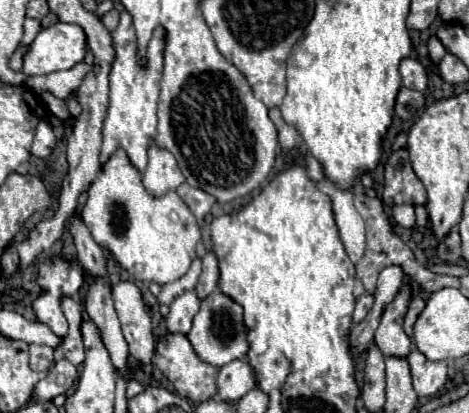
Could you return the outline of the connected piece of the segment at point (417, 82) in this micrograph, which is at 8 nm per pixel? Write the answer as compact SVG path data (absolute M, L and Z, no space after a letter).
M406 57L404 61L400 61L400 75L402 75L402 85L404 87L416 89L416 91L424 91L426 89L426 83L428 83L426 69L416 59Z

